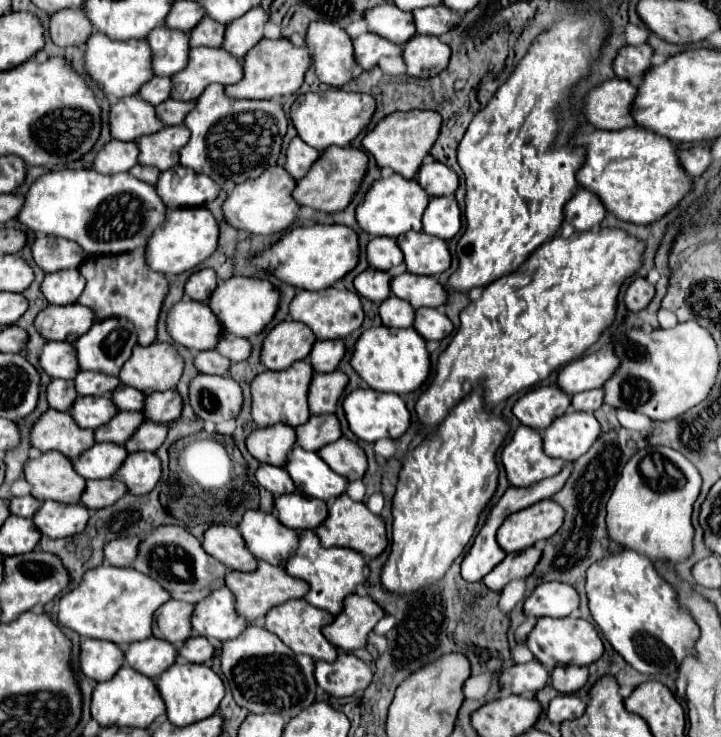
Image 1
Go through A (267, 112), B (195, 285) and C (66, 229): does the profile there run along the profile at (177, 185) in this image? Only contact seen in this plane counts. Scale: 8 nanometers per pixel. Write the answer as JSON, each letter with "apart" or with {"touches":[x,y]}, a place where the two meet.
{"A":{"touches":[201,173]},"B":"apart","C":{"touches":[160,197]}}

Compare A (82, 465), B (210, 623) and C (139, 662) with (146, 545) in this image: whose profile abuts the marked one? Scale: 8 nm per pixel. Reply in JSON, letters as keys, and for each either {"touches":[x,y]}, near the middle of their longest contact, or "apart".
{"A":"apart","B":{"touches":[209,593]},"C":"apart"}

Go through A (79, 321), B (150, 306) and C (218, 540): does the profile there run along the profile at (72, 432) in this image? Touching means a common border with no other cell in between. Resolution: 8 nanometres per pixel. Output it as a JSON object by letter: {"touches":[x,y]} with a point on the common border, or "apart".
{"A":"apart","B":"apart","C":"apart"}

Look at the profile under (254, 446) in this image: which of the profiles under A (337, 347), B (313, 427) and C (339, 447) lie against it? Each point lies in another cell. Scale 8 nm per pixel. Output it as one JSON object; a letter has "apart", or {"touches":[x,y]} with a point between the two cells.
{"A":"apart","B":{"touches":[295,436]},"C":"apart"}

